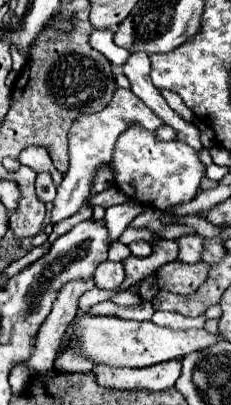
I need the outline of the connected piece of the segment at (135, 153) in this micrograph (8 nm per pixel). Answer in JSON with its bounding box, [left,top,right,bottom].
[110,124,206,210]

